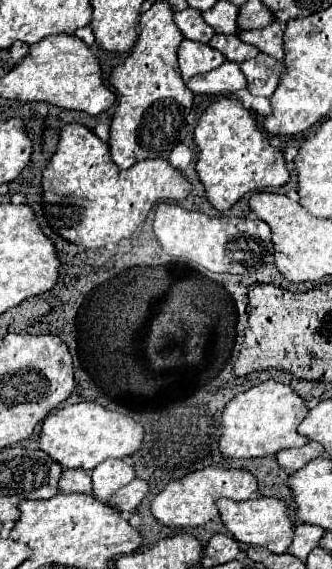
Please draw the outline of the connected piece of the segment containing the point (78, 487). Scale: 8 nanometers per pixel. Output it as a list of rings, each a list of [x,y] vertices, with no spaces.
[[[64,469],[58,481],[60,493],[90,493],[90,475],[82,469]]]

